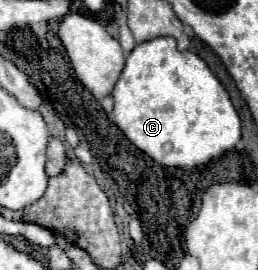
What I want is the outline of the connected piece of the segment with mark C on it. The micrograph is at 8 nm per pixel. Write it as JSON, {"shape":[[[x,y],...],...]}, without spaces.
{"shape":[[[173,37],[137,45],[113,89],[115,123],[155,163],[189,170],[219,159],[241,139],[241,119],[229,93],[192,50],[179,51]]]}

